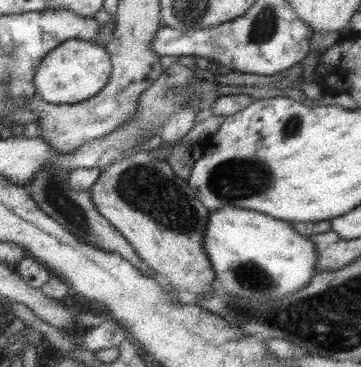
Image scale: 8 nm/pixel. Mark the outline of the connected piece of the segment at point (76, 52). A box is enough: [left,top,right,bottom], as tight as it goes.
[33,39,111,104]

